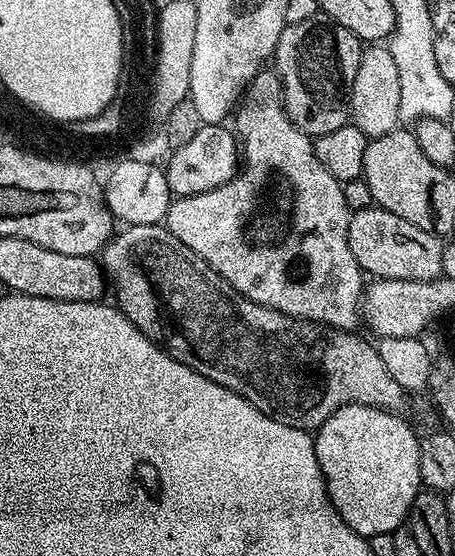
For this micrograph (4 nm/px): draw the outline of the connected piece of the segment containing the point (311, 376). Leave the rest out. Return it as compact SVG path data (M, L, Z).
M132 224L123 227L121 231L110 237L106 247L102 249L100 263L102 271L108 277L112 296L114 292L115 298L118 299L116 301L118 311L124 313L134 323L136 330L140 330L150 340L160 342L161 347L173 360L184 362L184 366L196 370L196 374L204 374L204 378L208 378L212 382L220 382L220 386L240 394L240 398L252 402L252 406L256 406L256 410L268 414L268 418L276 418L276 422L284 422L284 426L316 430L332 413L349 404L363 404L395 414L403 411L401 408L408 400L407 393L402 391L399 384L392 382L392 374L388 374L388 369L384 367L384 361L380 358L378 349L373 343L369 344L368 341L361 340L360 337L354 336L358 334L353 334L348 330L323 331L321 327L311 324L308 320L297 320L280 310L272 310L268 306L260 306L256 302L244 298L244 294L237 292L227 280L220 278L220 274L216 274L216 270L212 270L212 266L208 266L208 262L204 262L204 258L200 258L200 254L196 254L196 250L188 250L188 246L184 246L184 242L180 242L180 238L173 236L169 228L162 224Z

